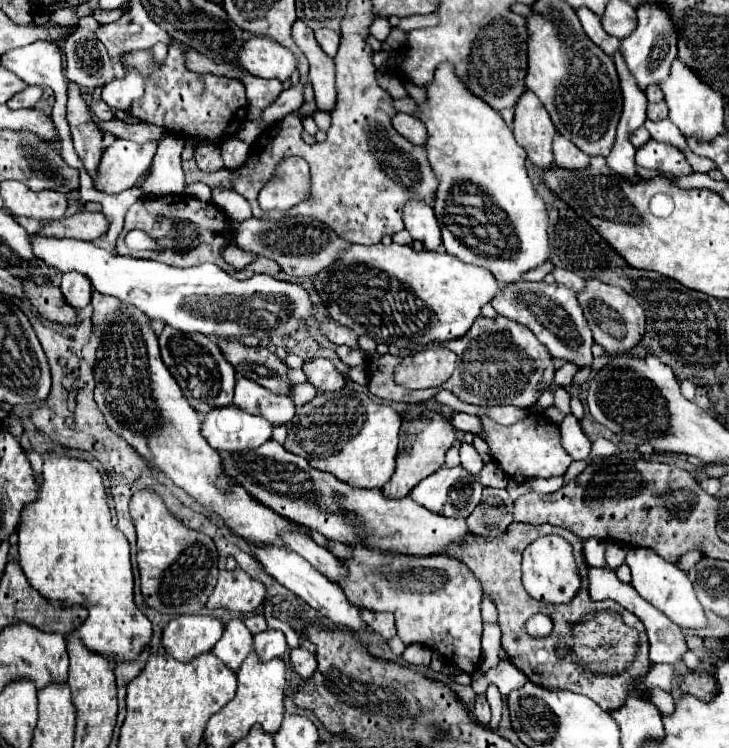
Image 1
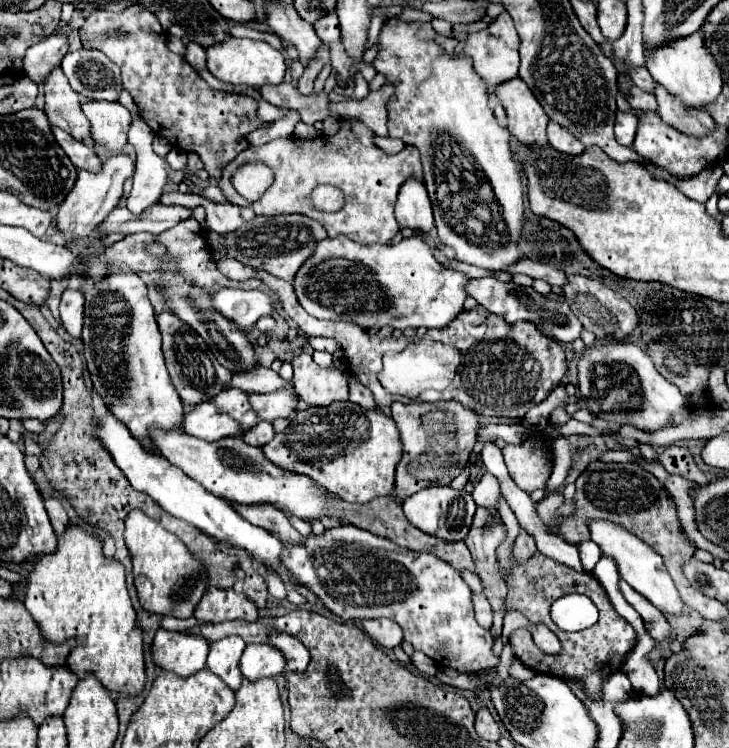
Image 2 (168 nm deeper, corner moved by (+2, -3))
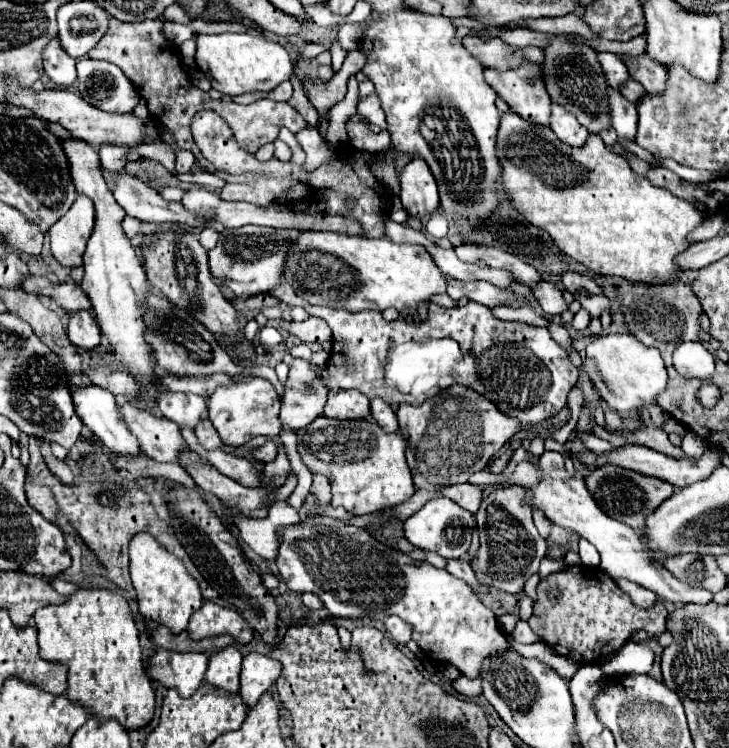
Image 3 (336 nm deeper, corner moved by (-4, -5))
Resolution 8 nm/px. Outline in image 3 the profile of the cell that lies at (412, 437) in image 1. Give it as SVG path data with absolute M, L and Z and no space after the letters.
M458 385L436 393L420 407L402 403L396 415L400 435L406 439L406 461L412 471L414 487L424 491L440 491L444 487L466 483L468 477L482 471L520 429L516 419L502 415L476 391Z

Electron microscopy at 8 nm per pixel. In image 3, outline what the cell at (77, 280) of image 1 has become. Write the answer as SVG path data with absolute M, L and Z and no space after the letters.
M74 311L68 315L68 337L74 345L92 351L100 343L100 329L90 311Z

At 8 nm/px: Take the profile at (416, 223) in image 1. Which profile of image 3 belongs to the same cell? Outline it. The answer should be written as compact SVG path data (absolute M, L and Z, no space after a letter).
M414 157L400 173L400 201L404 211L410 217L426 219L428 215L436 213L440 201L438 201L438 187L434 181L434 175L430 173L428 165Z

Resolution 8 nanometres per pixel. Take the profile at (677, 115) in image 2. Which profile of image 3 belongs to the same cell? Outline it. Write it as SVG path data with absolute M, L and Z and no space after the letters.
M646 53L638 57L628 57L626 65L632 79L642 83L642 87L646 87L650 95L662 95L666 91L666 69L654 63Z

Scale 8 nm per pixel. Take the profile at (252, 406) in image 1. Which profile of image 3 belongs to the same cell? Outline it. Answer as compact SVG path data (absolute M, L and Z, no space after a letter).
M294 359L280 401L280 423L290 429L302 429L322 415L326 403L326 385L316 377L310 365Z

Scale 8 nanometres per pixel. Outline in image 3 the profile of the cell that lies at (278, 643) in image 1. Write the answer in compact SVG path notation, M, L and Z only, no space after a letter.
M248 653L242 661L240 673L240 695L248 707L258 703L262 691L274 687L276 679L280 677L282 665L270 655L264 653Z

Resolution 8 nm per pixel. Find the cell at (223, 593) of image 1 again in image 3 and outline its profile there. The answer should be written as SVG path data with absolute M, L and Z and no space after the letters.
M204 601L200 611L190 617L188 629L190 637L194 635L194 639L204 639L220 633L228 633L240 643L250 643L254 639L254 629L242 619L238 611L220 607L214 601Z

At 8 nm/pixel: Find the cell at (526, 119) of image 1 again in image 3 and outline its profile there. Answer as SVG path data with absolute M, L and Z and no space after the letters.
M524 63L518 69L498 73L484 69L486 83L502 97L510 109L528 123L550 125L552 101L542 81L542 69L536 63Z

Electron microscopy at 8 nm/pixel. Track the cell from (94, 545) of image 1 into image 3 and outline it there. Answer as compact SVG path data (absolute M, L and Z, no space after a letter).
M82 587L66 599L66 603L60 605L46 605L34 613L34 623L38 629L38 645L42 659L58 661L68 665L68 691L70 699L82 703L88 707L88 713L98 719L116 719L126 729L140 729L144 727L152 715L154 715L154 687L152 679L148 677L144 663L142 663L142 651L140 651L140 639L138 639L138 627L130 609L130 603L118 593L104 587Z

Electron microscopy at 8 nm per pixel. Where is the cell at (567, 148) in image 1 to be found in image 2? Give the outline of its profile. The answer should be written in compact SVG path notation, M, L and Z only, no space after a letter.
M554 121L548 123L548 143L568 155L580 155L584 151L584 145L572 137L572 133L568 133L568 129L564 129L562 125L556 125Z

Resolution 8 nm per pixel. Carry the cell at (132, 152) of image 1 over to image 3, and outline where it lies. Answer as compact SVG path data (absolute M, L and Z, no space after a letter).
M78 195L68 213L50 227L54 257L66 267L82 265L86 241L94 229L94 205L86 195Z

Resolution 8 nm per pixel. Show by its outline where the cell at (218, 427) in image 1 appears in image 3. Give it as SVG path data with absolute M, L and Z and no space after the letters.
M162 391L158 397L160 415L174 421L180 427L196 429L196 425L204 419L206 409L208 409L206 399L194 393Z

